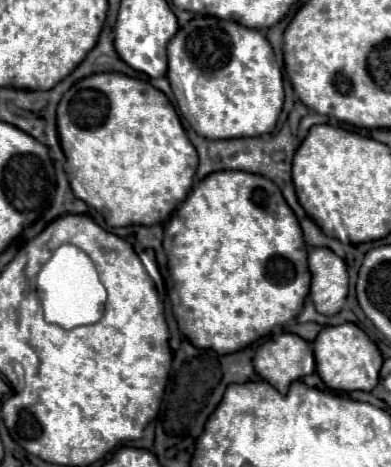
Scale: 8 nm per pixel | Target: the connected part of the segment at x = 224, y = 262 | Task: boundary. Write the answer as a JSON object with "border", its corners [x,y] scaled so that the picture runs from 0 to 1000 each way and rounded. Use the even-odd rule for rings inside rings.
{"border":[[[545,368],[488,407],[478,428],[432,467],[417,529],[435,597],[427,627],[465,717],[504,745],[545,745],[591,758],[683,719],[708,694],[754,681],[790,625],[785,531],[760,467],[734,441],[719,407],[678,377],[642,368]]]}

